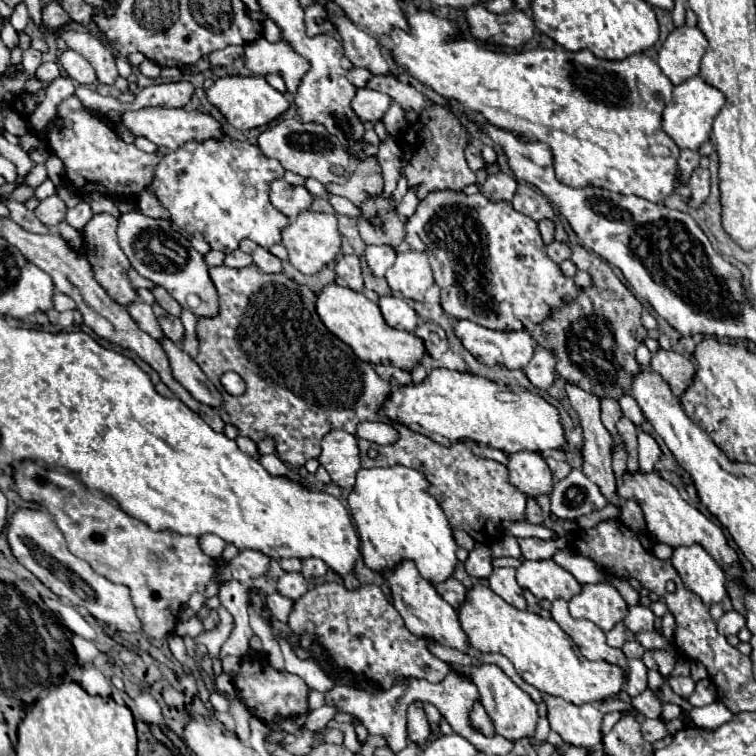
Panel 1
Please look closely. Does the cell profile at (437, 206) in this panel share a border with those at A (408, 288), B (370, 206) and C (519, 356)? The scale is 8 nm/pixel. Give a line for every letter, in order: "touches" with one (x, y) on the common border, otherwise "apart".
A: touches (427, 259)
B: touches (404, 229)
C: touches (489, 328)

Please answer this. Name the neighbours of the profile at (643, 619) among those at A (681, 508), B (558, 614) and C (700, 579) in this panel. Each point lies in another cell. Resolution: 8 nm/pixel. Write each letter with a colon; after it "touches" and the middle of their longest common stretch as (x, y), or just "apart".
A: apart
B: apart
C: apart

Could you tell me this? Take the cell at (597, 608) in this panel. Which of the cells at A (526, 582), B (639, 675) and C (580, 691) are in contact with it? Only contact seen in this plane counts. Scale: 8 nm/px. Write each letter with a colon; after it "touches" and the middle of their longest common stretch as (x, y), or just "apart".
A: touches (575, 594)
B: apart
C: apart

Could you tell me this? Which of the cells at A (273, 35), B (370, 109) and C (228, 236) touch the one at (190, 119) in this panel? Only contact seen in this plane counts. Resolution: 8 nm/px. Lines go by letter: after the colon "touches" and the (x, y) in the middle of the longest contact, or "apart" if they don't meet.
A: apart
B: apart
C: touches (193, 140)

